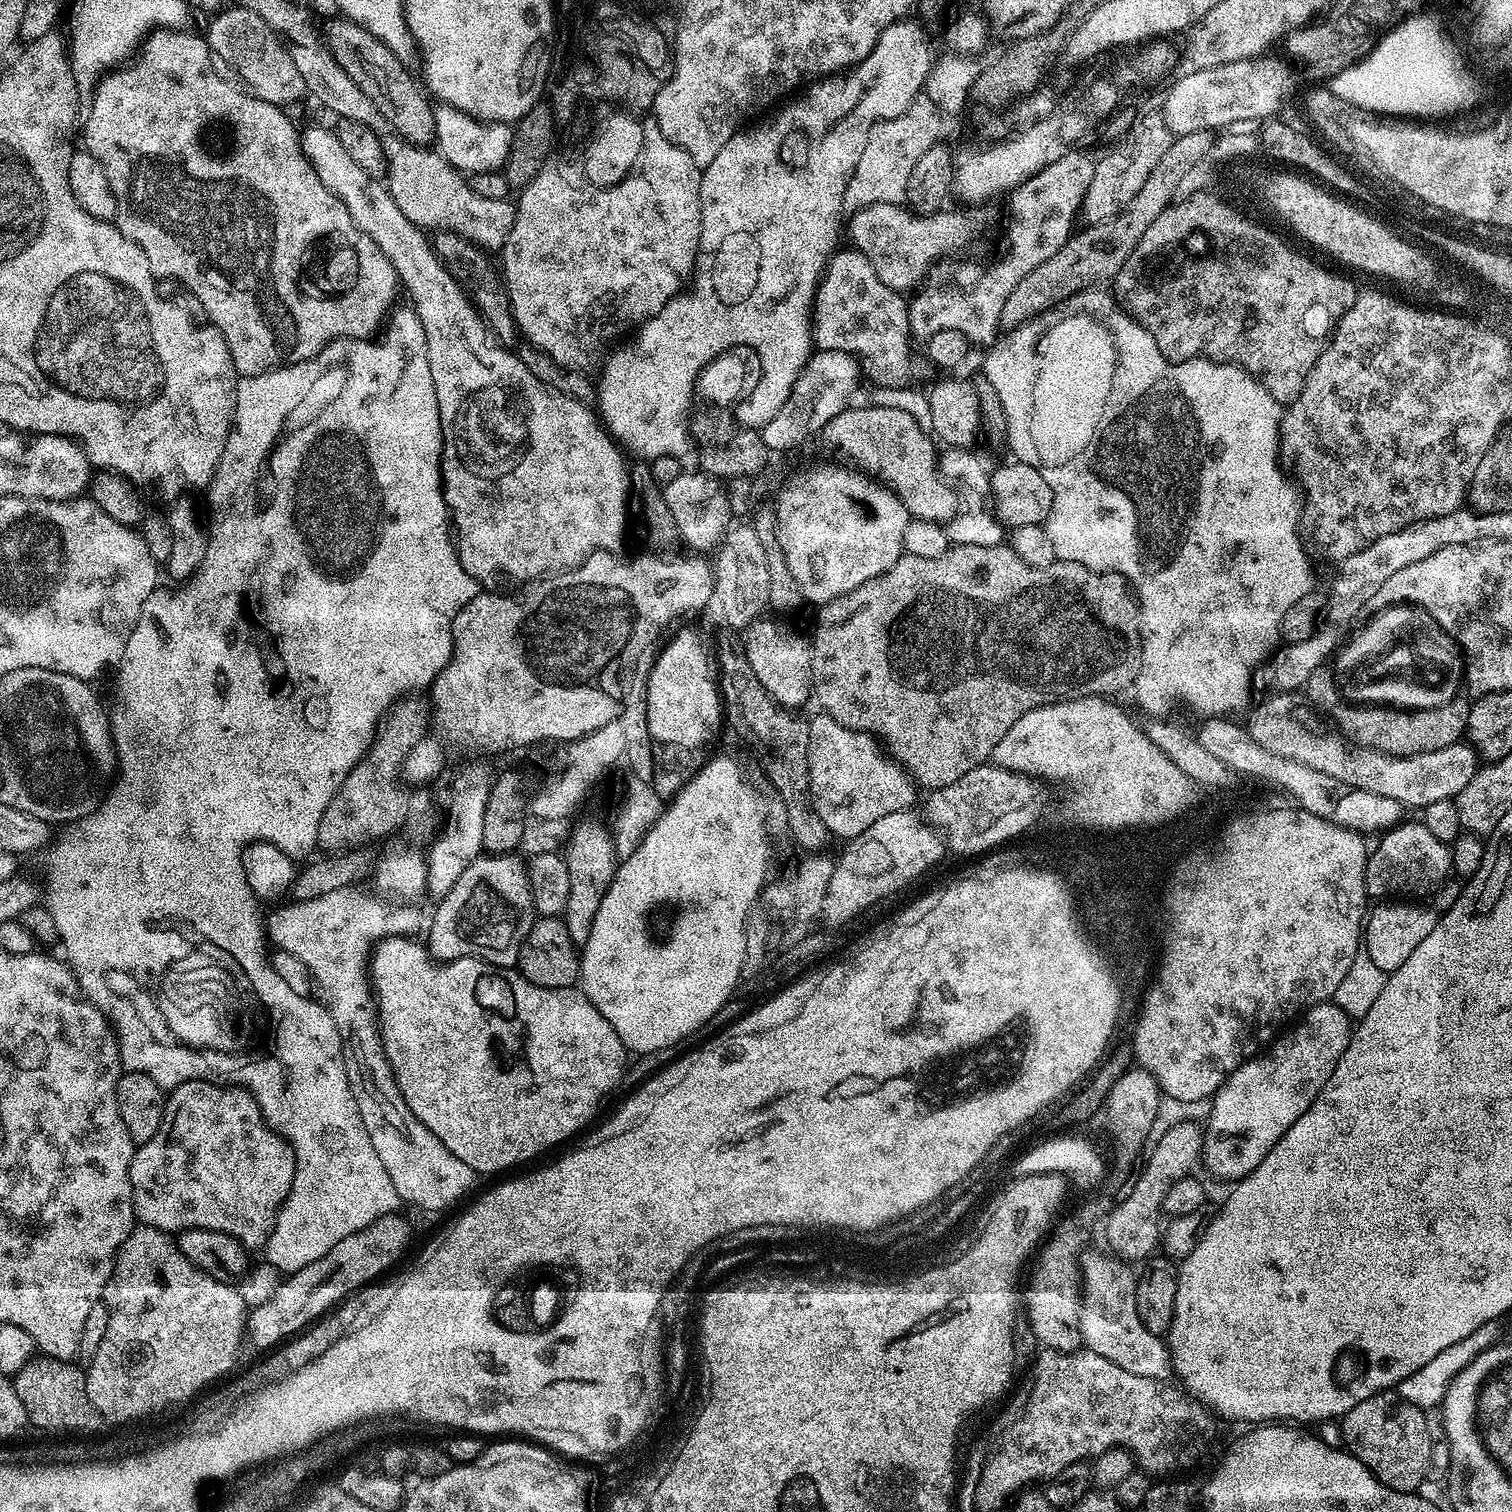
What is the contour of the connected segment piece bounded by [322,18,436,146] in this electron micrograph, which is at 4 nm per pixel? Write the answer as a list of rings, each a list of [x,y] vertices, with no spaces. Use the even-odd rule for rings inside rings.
[[[339,19],[330,21],[322,28],[323,39],[338,66],[342,66],[342,70],[354,78],[356,85],[380,106],[381,117],[386,118],[387,123],[389,120],[401,137],[421,146],[427,145],[435,137],[436,127],[434,104],[424,97],[425,89],[416,85],[406,65],[381,40],[374,38],[374,34],[350,19]]]

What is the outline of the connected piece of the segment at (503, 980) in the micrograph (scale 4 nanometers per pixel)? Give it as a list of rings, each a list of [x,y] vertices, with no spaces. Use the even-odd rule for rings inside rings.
[[[407,935],[391,936],[375,945],[370,956],[370,988],[374,993],[376,1014],[380,1026],[380,1042],[396,1077],[396,1085],[408,1103],[408,1108],[420,1121],[432,1131],[455,1154],[456,1158],[468,1164],[476,1174],[482,1172],[500,1172],[503,1168],[512,1168],[515,1164],[524,1164],[535,1156],[543,1154],[547,1148],[560,1144],[580,1132],[596,1116],[600,1103],[615,1090],[624,1076],[624,1063],[630,1057],[622,1038],[602,1018],[597,1008],[592,1006],[583,991],[575,987],[543,988],[524,977],[516,968],[502,968],[495,963],[487,964],[476,960],[475,955],[463,956],[457,960],[437,960],[423,943],[420,944]]]

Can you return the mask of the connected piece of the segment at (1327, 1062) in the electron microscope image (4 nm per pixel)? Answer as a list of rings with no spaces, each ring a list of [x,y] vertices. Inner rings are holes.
[[[1333,1002],[1314,1004],[1283,1035],[1273,1039],[1267,1050],[1245,1060],[1242,1067],[1231,1072],[1228,1081],[1211,1099],[1212,1109],[1206,1119],[1203,1167],[1208,1167],[1216,1176],[1225,1176],[1229,1182],[1253,1172],[1286,1130],[1302,1118],[1322,1086],[1326,1086],[1334,1066],[1346,1050],[1353,1027],[1350,1017]],[[1236,1131],[1245,1131],[1244,1136],[1232,1141]]]

